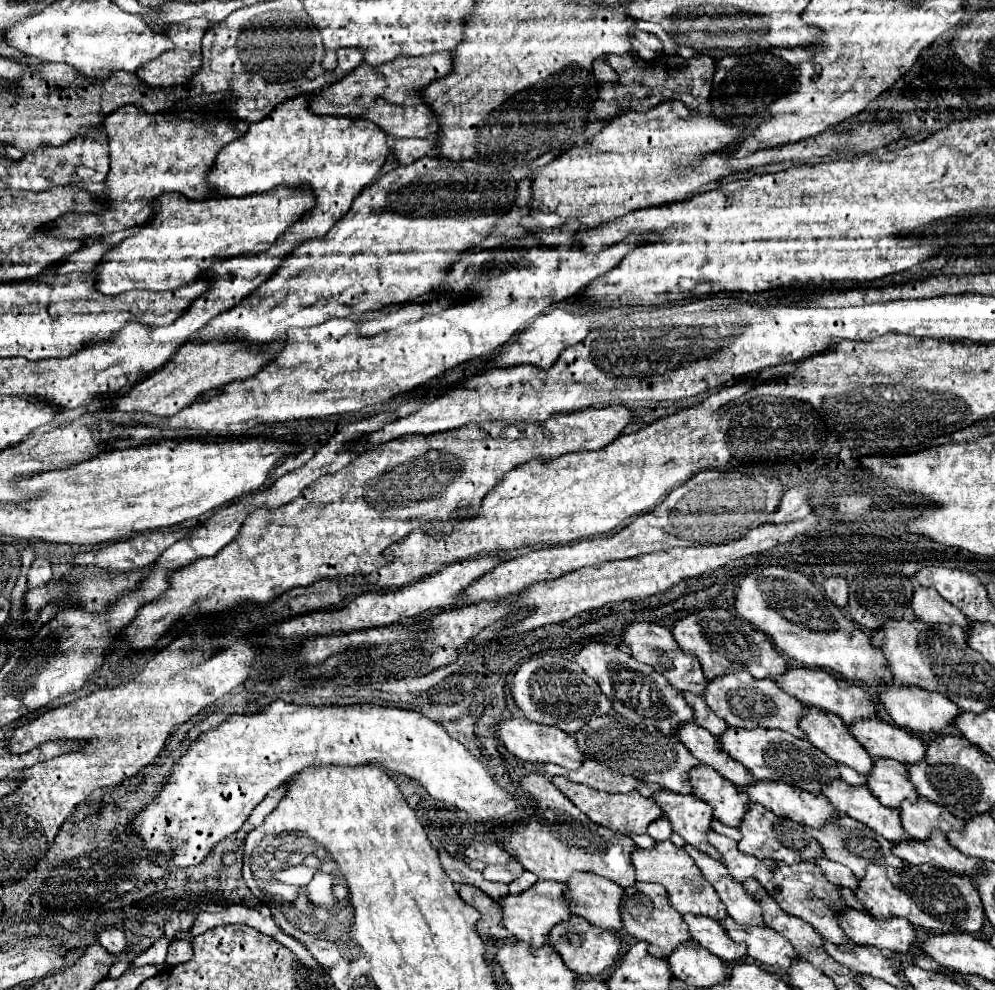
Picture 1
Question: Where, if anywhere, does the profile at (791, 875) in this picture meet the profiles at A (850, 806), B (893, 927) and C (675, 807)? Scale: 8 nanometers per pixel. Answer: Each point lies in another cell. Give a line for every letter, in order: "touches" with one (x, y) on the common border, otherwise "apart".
A: apart
B: touches (844, 931)
C: touches (714, 845)

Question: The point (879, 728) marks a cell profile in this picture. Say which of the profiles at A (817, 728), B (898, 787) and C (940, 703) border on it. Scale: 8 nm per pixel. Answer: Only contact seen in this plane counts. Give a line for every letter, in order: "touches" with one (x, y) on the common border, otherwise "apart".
A: touches (860, 743)
B: touches (891, 759)
C: touches (910, 731)

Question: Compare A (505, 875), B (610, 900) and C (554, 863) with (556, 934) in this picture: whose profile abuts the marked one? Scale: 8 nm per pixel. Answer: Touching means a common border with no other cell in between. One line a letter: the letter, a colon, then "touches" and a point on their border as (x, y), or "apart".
A: apart
B: touches (595, 925)
C: apart

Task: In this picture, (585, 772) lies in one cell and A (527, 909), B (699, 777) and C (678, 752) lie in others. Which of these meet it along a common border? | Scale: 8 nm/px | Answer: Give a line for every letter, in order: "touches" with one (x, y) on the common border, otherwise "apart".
A: apart
B: apart
C: touches (614, 769)

